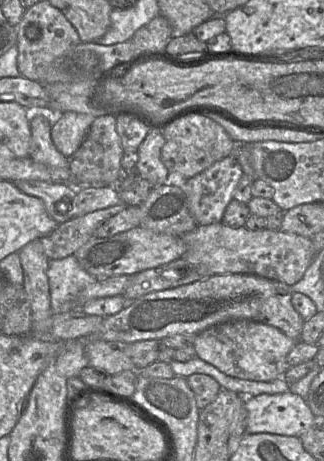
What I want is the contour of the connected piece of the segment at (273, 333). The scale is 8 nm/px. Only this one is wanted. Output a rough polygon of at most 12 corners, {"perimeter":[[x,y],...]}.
{"perimeter":[[252,320],[195,335],[198,357],[239,379],[283,377],[296,341]]}

